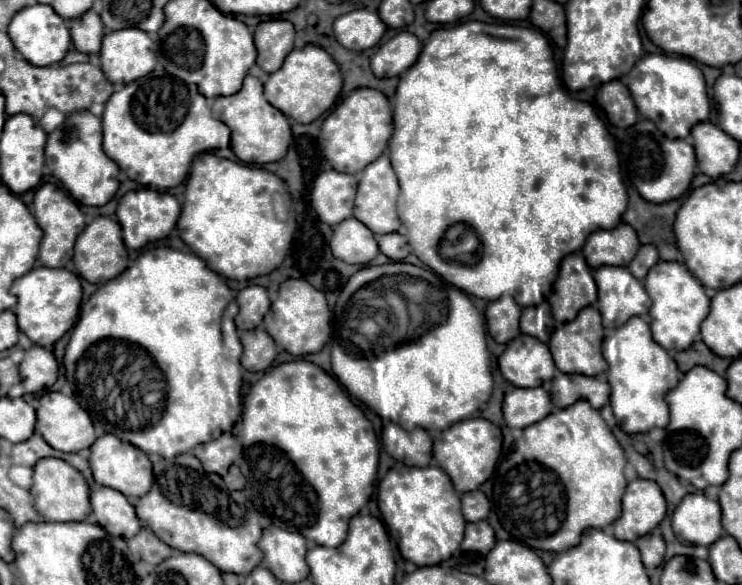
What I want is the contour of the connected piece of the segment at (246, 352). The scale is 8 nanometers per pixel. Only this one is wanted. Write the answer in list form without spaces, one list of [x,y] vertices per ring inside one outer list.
[[[263,327],[241,333],[241,343],[243,343],[241,365],[247,371],[267,371],[271,367],[277,355],[277,345]]]

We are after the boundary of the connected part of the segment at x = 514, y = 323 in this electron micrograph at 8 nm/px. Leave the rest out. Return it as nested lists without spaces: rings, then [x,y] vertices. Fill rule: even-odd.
[[[505,295],[497,301],[491,301],[485,309],[489,335],[497,343],[507,343],[519,333],[519,315],[521,307],[513,301],[513,297]]]

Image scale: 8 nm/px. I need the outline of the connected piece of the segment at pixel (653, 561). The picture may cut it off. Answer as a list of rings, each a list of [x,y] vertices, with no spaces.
[[[649,533],[641,539],[637,539],[637,549],[641,553],[641,561],[647,569],[653,569],[653,567],[659,567],[663,563],[663,557],[665,557],[665,541],[659,533]]]

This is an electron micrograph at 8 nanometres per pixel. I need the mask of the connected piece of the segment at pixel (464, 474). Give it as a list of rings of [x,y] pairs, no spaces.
[[[475,417],[475,419],[465,419],[459,421],[457,425],[451,425],[449,429],[445,429],[435,441],[433,441],[433,457],[437,459],[439,467],[445,469],[445,473],[449,473],[453,485],[457,491],[465,493],[465,491],[473,491],[479,485],[483,485],[499,459],[501,453],[501,429],[493,423],[489,423],[483,417]]]

